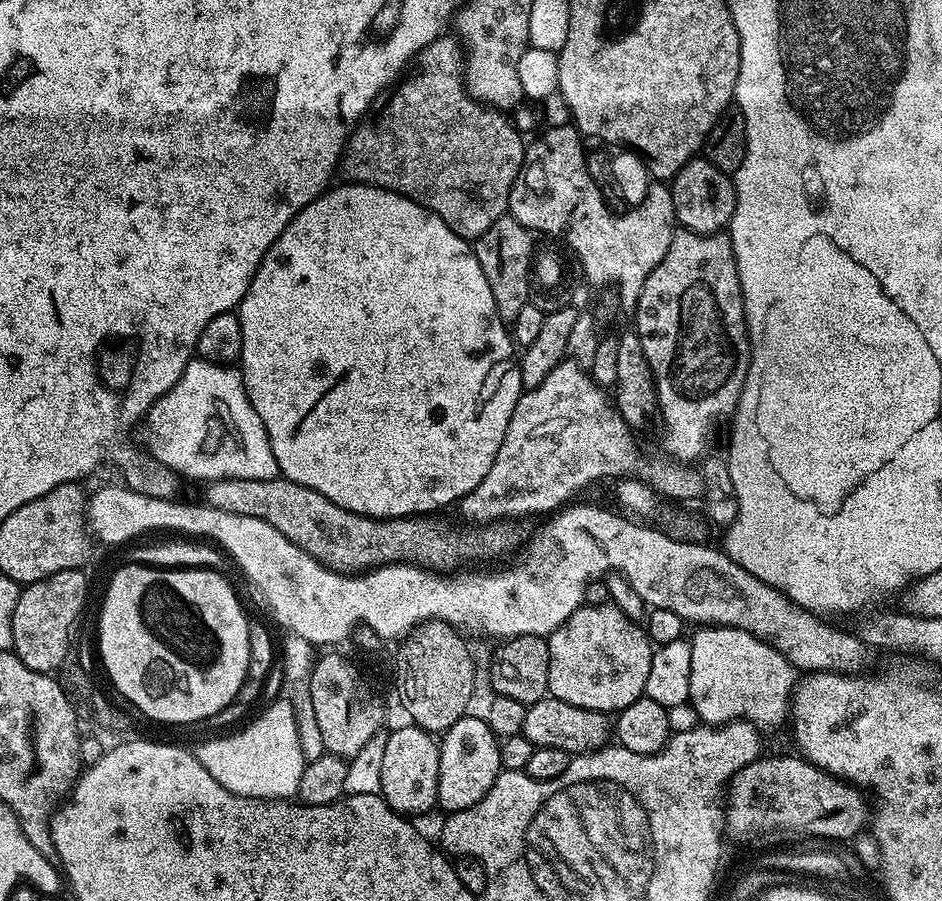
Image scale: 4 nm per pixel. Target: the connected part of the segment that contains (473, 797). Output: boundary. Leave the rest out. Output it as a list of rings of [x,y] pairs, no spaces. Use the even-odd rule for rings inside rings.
[[[465,714],[454,726],[443,733],[439,741],[440,765],[438,766],[438,794],[436,799],[445,813],[466,810],[474,806],[494,786],[502,771],[498,737],[492,732],[484,718]]]

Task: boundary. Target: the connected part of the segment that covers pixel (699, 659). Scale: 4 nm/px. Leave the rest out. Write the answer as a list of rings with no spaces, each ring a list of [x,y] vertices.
[[[700,626],[690,636],[690,690],[688,699],[708,726],[744,720],[757,730],[785,727],[794,687],[794,667],[768,644],[738,628]]]

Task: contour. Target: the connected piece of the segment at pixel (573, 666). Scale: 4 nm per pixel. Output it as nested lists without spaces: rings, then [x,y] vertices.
[[[603,602],[597,608],[588,608],[589,606],[581,606],[574,610],[574,614],[570,614],[570,618],[566,618],[566,622],[562,622],[562,626],[558,626],[546,637],[548,649],[550,650],[550,682],[548,683],[548,696],[553,700],[561,700],[562,702],[570,702],[570,706],[578,706],[586,710],[594,710],[605,714],[618,714],[626,706],[630,706],[630,702],[638,702],[638,698],[645,695],[646,678],[649,677],[651,658],[654,651],[654,645],[648,639],[647,631],[637,621],[631,620],[626,614],[622,614],[622,610],[618,610],[615,604],[611,602]]]

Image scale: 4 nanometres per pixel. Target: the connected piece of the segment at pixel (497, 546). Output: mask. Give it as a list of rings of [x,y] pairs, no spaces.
[[[277,478],[274,480],[213,480],[207,485],[208,496],[206,502],[214,510],[226,510],[226,514],[242,514],[246,518],[258,518],[265,520],[270,526],[274,526],[274,530],[278,530],[278,534],[282,534],[286,538],[290,538],[290,542],[294,542],[302,550],[306,550],[306,554],[310,554],[319,564],[323,564],[326,568],[331,568],[333,572],[341,574],[363,574],[374,568],[382,568],[386,564],[414,564],[418,568],[425,569],[429,572],[437,574],[452,574],[457,570],[464,570],[467,564],[476,564],[479,560],[496,560],[499,556],[504,556],[507,552],[512,552],[520,544],[520,536],[516,533],[515,523],[512,522],[484,522],[479,526],[466,526],[463,528],[460,524],[451,524],[448,520],[439,520],[441,517],[436,514],[421,514],[418,516],[397,516],[395,518],[377,518],[375,516],[359,516],[350,510],[346,510],[342,506],[338,506],[334,502],[330,502],[330,498],[326,498],[322,494],[318,494],[318,490],[310,490],[306,486],[302,486],[293,480]]]

